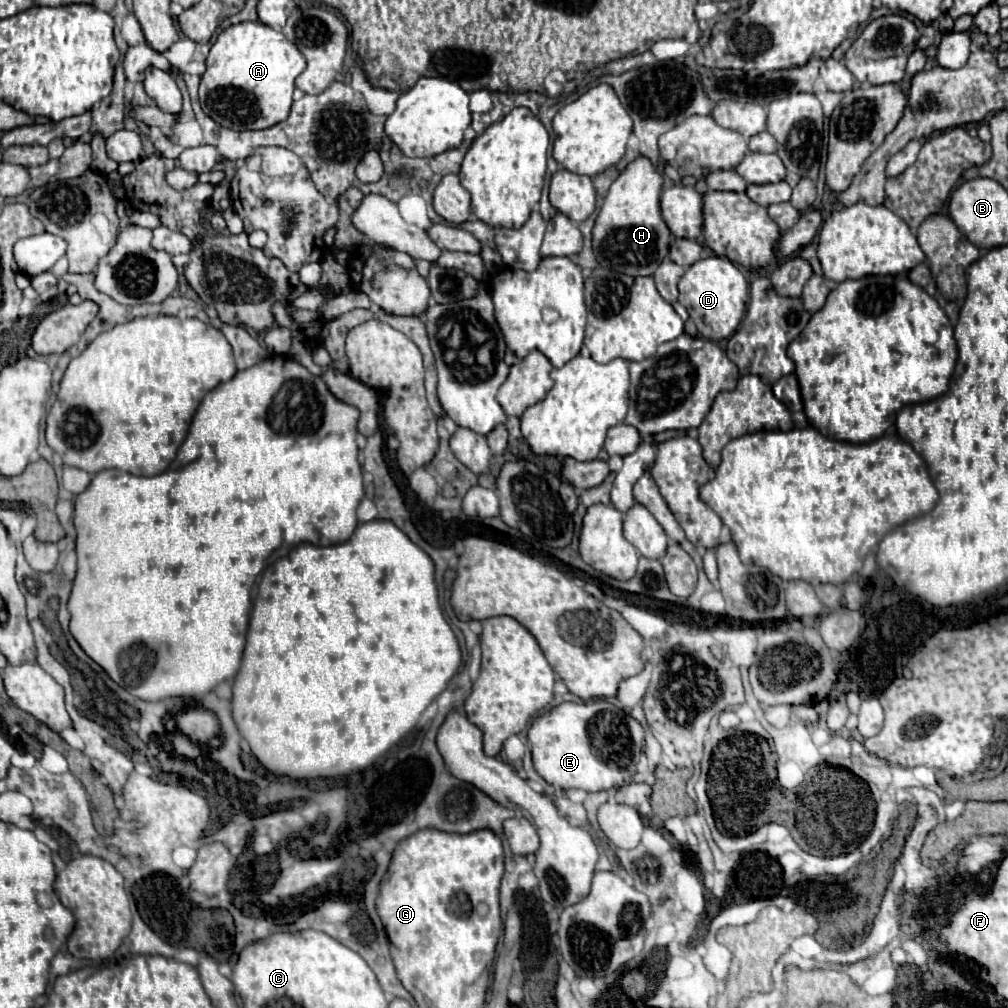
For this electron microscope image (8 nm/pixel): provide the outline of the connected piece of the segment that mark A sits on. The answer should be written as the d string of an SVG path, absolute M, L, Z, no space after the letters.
M260 21L230 25L216 37L206 57L206 73L200 81L200 105L208 117L228 129L242 131L272 127L288 117L294 79L304 69L304 55L282 31Z

